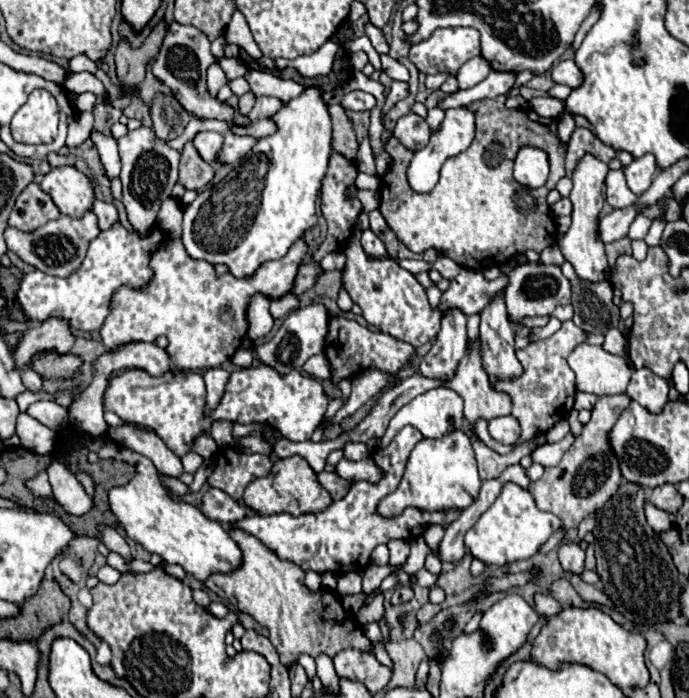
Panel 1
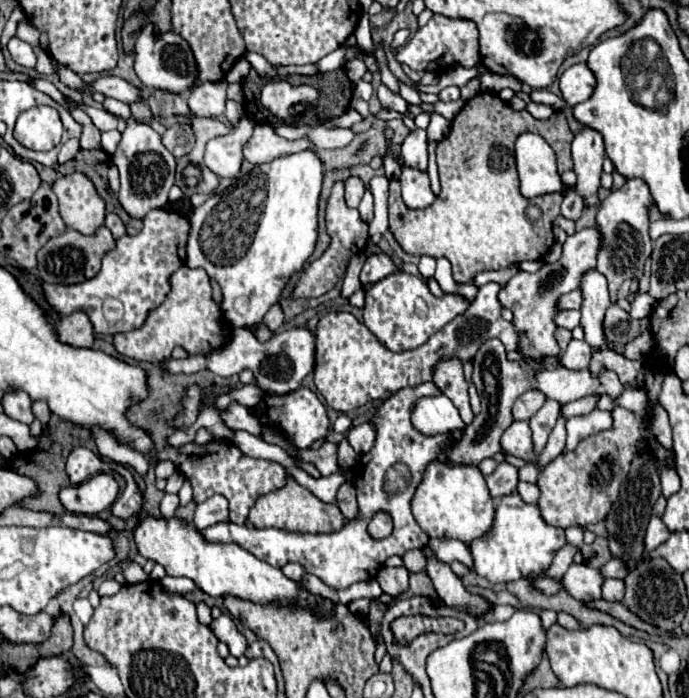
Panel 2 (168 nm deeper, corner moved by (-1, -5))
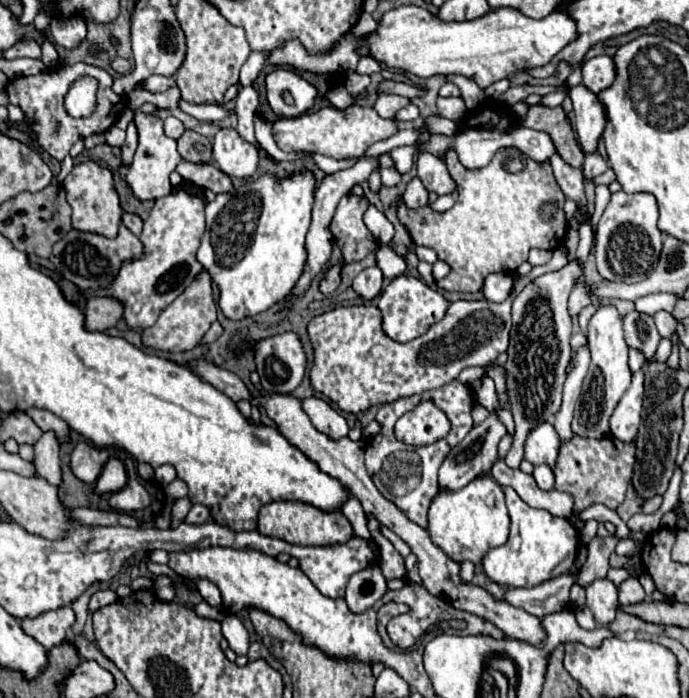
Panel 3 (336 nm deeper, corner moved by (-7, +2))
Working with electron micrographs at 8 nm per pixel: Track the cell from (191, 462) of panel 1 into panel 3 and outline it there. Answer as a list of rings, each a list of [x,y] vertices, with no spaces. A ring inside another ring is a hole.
[[[179,498],[179,500],[175,502],[175,506],[173,506],[173,522],[171,522],[173,528],[187,516],[189,508],[191,508],[191,500],[189,500],[189,498]]]

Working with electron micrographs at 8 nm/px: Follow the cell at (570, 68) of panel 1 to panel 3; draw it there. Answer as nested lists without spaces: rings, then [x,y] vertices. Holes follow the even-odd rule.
[[[595,56],[587,60],[581,68],[581,74],[583,74],[583,84],[593,94],[599,94],[601,90],[609,88],[615,78],[615,66],[611,56]]]

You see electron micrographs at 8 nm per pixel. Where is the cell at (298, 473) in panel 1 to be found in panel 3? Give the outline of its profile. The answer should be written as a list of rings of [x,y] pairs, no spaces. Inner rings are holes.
[[[279,500],[269,502],[259,510],[259,526],[257,530],[265,536],[275,536],[291,544],[305,546],[327,546],[347,542],[353,536],[353,528],[349,520],[341,514],[341,510],[321,510],[317,506],[299,502],[299,500]]]

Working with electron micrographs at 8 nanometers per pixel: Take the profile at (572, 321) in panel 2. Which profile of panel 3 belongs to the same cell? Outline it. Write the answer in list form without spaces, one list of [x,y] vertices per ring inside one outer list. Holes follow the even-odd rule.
[[[577,286],[569,296],[569,314],[577,316],[589,304],[591,304],[591,298],[587,296],[587,290],[583,286]]]

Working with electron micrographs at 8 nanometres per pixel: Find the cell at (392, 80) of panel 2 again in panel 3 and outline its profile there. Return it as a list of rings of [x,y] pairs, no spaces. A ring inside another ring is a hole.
[[[379,94],[379,100],[375,104],[375,110],[381,118],[391,118],[395,120],[395,114],[399,108],[407,106],[409,100],[403,98],[403,96],[397,96],[397,94]]]

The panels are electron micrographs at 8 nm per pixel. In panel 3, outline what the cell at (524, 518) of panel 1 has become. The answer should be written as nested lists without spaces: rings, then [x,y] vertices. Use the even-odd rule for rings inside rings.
[[[503,488],[503,492],[511,516],[511,532],[503,546],[497,546],[483,556],[481,564],[487,578],[501,586],[519,588],[519,586],[537,586],[545,580],[563,574],[577,556],[579,532],[571,526],[567,518],[559,518],[547,510],[527,506],[517,496],[515,490]]]

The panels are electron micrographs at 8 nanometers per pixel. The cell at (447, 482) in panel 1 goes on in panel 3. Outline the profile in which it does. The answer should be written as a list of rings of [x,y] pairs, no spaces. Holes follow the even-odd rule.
[[[477,476],[463,490],[439,490],[437,496],[431,500],[431,506],[429,506],[429,536],[455,562],[471,560],[473,564],[479,564],[483,554],[489,548],[495,548],[495,546],[501,546],[501,544],[507,542],[507,534],[509,534],[509,514],[507,514],[507,506],[505,506],[505,496],[503,496],[501,486],[491,476]]]

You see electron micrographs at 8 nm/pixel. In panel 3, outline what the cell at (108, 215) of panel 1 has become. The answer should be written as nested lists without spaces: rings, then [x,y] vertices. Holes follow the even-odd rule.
[[[123,214],[121,216],[121,222],[135,234],[135,236],[139,236],[141,234],[141,228],[143,228],[143,220],[137,216],[137,214]]]

